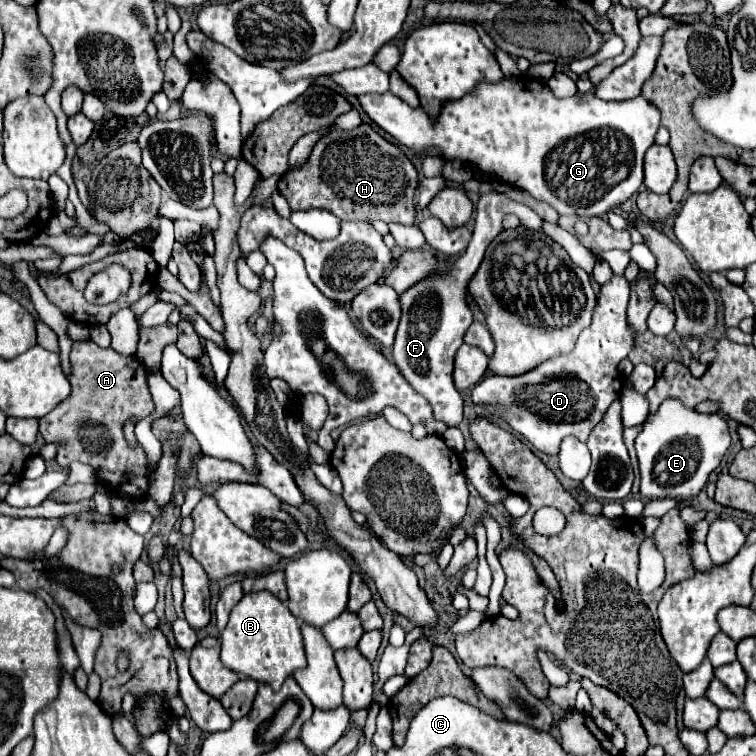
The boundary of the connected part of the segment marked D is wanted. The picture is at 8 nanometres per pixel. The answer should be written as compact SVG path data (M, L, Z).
M613 274L611 280L601 286L593 322L579 334L573 352L551 356L547 362L519 376L483 378L473 388L473 402L485 406L491 414L501 416L543 454L557 456L559 446L567 436L587 442L589 432L599 424L609 404L623 392L623 378L617 374L617 364L627 358L635 340L625 320L627 300L627 278Z

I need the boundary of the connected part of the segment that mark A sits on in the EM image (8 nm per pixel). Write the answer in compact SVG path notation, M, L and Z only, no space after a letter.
M83 340L73 342L71 350L71 386L73 392L59 408L39 418L39 434L45 442L57 444L57 464L69 468L71 462L83 462L105 472L117 472L125 480L133 482L141 490L141 498L149 492L149 476L153 468L149 466L141 446L131 448L129 464L129 444L123 436L123 426L127 420L147 418L155 406L147 388L147 372L143 364L133 356L119 356L111 348L95 348L95 342Z

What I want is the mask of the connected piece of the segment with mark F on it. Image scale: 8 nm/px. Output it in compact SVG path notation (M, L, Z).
M481 192L477 202L473 238L465 254L449 268L437 270L431 278L411 286L405 294L401 294L403 316L397 328L391 358L403 372L403 376L409 380L409 384L415 384L415 390L429 400L435 418L445 422L447 426L459 426L463 420L463 398L453 384L453 356L457 348L463 344L465 332L473 324L473 312L465 298L467 282L477 272L491 240L503 230L501 222L507 214L517 214L521 224L529 230L539 230L543 224L543 220L529 206L519 204L499 192Z

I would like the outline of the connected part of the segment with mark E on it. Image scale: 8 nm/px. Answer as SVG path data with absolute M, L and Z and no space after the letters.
M667 398L659 410L645 420L643 432L635 438L641 494L649 500L673 498L679 502L695 498L705 488L709 474L721 464L729 442L731 436L723 418L717 414L697 414L679 400Z

